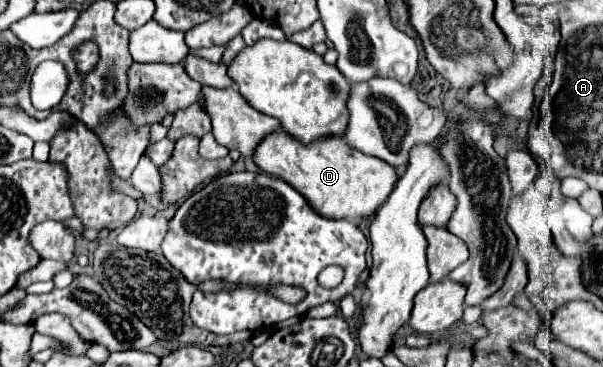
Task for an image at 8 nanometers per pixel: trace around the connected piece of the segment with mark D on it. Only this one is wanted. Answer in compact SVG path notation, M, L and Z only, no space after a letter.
M285 131L271 133L255 149L253 161L265 173L275 175L293 185L309 205L327 219L361 219L373 217L375 211L387 201L395 187L395 169L371 155L349 147L343 137L323 137L303 145Z

